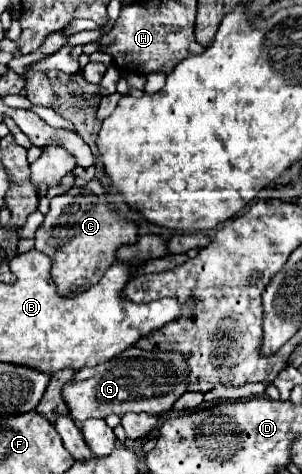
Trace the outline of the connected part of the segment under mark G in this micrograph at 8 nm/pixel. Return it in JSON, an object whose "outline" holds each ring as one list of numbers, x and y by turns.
{"outline":[[130,347,116,359,98,367,80,369,70,383,64,385,64,401,70,407,70,417,80,423,90,417,104,419,110,413,122,415,128,411,144,411,148,415,162,415,188,389,188,361,178,351,144,351]]}

